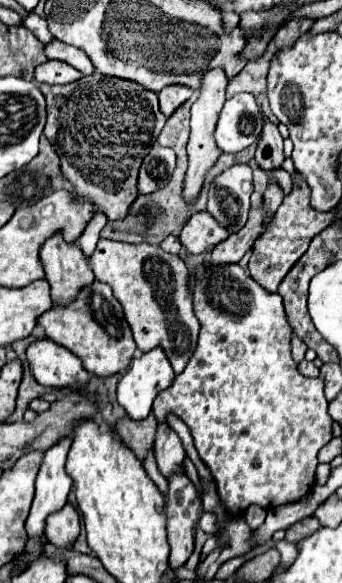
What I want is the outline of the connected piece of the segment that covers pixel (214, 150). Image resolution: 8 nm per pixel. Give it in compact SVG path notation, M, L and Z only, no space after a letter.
M207 70L207 74L203 74L203 78L201 78L199 98L191 108L191 138L189 138L189 144L187 144L189 170L187 170L187 178L185 178L185 198L187 198L187 202L193 200L199 194L207 170L219 158L219 148L217 148L217 144L213 140L213 130L215 130L219 110L221 110L221 106L225 102L227 84L229 84L229 78L223 74L223 70Z

